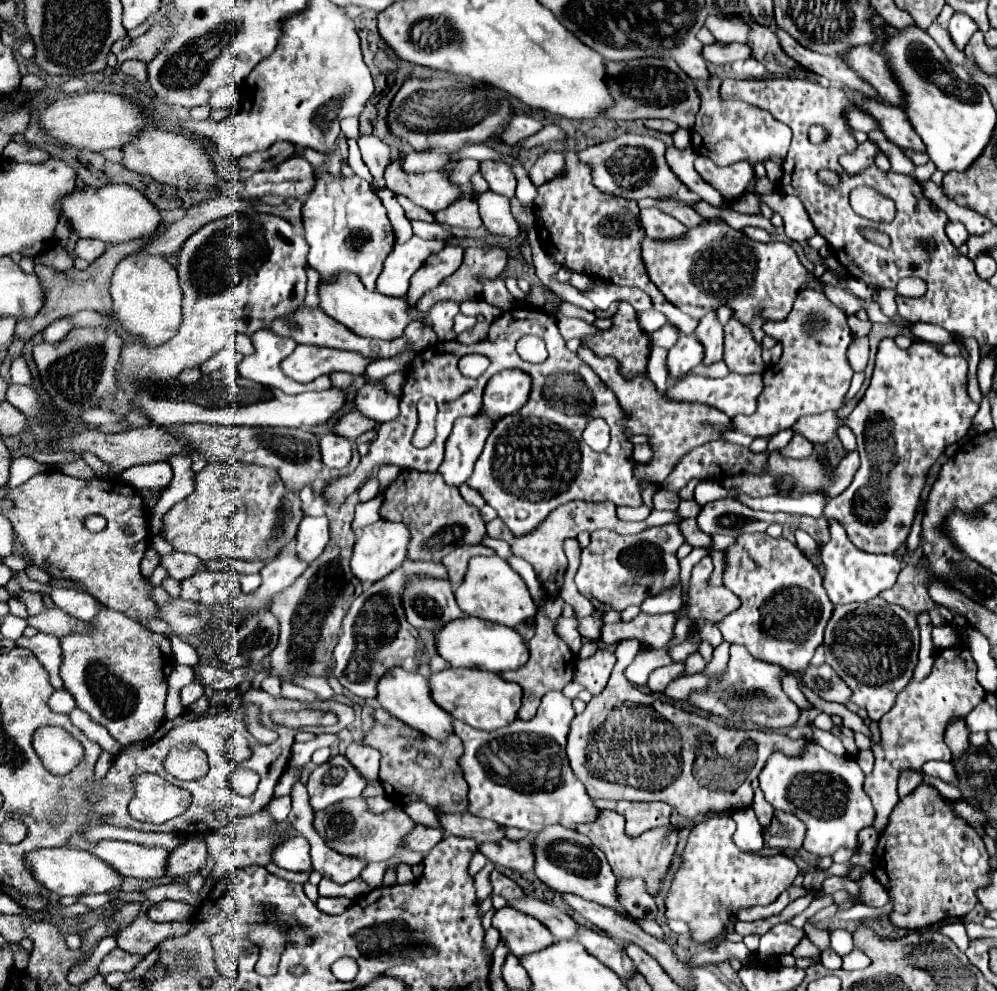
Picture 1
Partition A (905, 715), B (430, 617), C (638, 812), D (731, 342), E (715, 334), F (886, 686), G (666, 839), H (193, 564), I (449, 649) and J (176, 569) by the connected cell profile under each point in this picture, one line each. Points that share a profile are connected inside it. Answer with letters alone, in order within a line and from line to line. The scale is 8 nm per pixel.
A
B
C
D
E
F
G
H J
I

